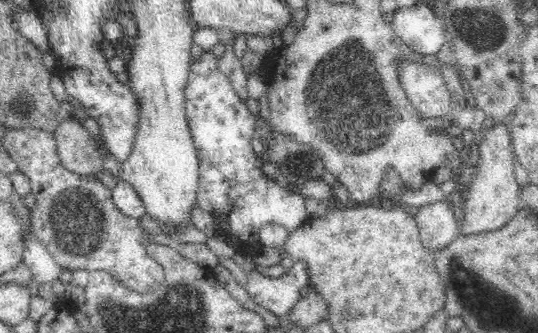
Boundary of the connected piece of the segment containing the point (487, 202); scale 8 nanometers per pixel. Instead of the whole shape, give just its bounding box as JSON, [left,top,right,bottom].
[458,121,522,236]

